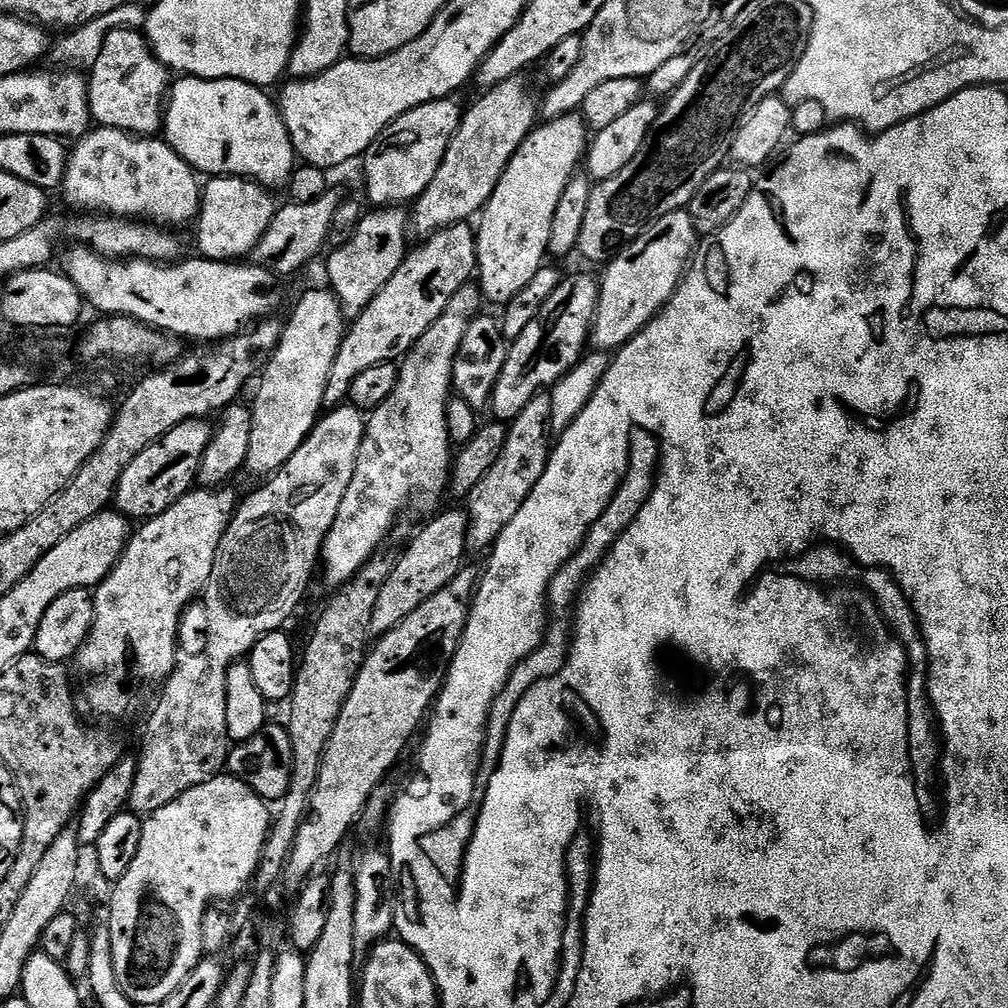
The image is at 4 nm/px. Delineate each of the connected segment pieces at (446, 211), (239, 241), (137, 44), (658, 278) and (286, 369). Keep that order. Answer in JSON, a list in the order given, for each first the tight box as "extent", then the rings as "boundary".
[{"extent":[411,75,538,237],"boundary":[[[523,75],[512,76],[506,82],[495,84],[472,109],[465,111],[460,128],[446,150],[446,158],[442,158],[442,166],[434,174],[434,182],[426,186],[411,209],[411,227],[415,231],[417,228],[421,237],[471,221],[487,206],[510,158],[538,124],[538,96],[528,89],[524,79]]]},{"extent":[194,176,278,262],"boundary":[[[214,176],[207,183],[200,193],[200,215],[194,224],[199,255],[205,260],[225,262],[251,257],[276,213],[278,204],[272,201],[273,193],[243,176]]]},{"extent":[88,28,170,136],"boundary":[[[115,28],[96,63],[88,72],[88,101],[93,121],[99,127],[121,129],[132,135],[152,136],[163,127],[163,102],[170,88],[169,69],[155,55],[141,31]]]},{"extent":[590,210,697,354],"boundary":[[[686,210],[658,218],[635,240],[627,241],[608,261],[604,277],[599,277],[600,297],[590,333],[591,347],[612,354],[634,339],[675,294],[697,247],[694,222],[690,222]]]},{"extent":[246,287,346,478],"boundary":[[[327,287],[312,288],[300,296],[292,308],[292,317],[283,325],[280,341],[259,377],[260,389],[252,409],[250,430],[250,454],[246,465],[260,478],[271,477],[302,446],[312,432],[322,409],[324,395],[334,358],[344,341],[346,331],[345,313],[340,300]]]}]

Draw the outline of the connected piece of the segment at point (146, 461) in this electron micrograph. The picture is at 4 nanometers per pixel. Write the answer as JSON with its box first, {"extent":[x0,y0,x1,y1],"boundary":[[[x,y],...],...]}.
{"extent":[114,419,213,522],"boundary":[[[207,419],[187,420],[174,430],[162,434],[158,442],[146,446],[126,470],[116,487],[114,497],[115,511],[132,522],[143,522],[162,514],[174,502],[178,502],[196,484],[196,475],[202,466],[202,454],[212,441],[213,425]]]}

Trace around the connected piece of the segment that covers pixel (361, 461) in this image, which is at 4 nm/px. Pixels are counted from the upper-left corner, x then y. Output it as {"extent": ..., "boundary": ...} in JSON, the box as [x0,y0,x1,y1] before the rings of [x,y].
{"extent":[322,282,481,590],"boundary":[[[472,282],[463,284],[458,294],[450,298],[438,322],[434,322],[403,357],[398,368],[400,381],[390,398],[367,417],[354,478],[350,478],[350,486],[346,486],[342,506],[338,506],[338,518],[334,518],[334,526],[324,539],[322,576],[324,572],[329,589],[335,590],[350,582],[369,558],[381,551],[383,544],[380,543],[391,534],[396,519],[407,510],[408,503],[412,503],[414,511],[427,514],[441,507],[440,499],[445,499],[448,490],[448,469],[454,455],[446,426],[448,401],[454,392],[452,371],[463,335],[481,311],[480,304],[479,287]]]}

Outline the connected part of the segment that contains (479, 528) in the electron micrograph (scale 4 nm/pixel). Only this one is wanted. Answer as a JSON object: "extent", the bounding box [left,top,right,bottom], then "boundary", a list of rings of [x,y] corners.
{"extent":[466,391,552,549],"boundary":[[[547,391],[537,392],[530,402],[522,409],[507,425],[506,446],[502,446],[502,454],[498,454],[498,462],[490,466],[486,478],[470,490],[466,501],[468,513],[468,529],[466,530],[466,542],[469,549],[484,548],[491,549],[502,530],[510,526],[514,514],[522,510],[522,502],[530,498],[530,490],[542,478],[542,474],[548,465],[548,454],[550,451],[550,410],[552,409],[552,397]]]}

